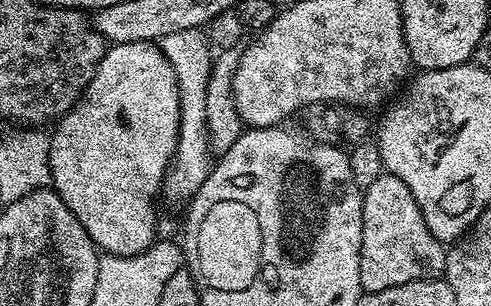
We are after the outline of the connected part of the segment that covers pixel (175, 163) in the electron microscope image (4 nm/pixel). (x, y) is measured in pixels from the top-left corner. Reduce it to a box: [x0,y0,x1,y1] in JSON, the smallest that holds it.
[159,29,214,206]

